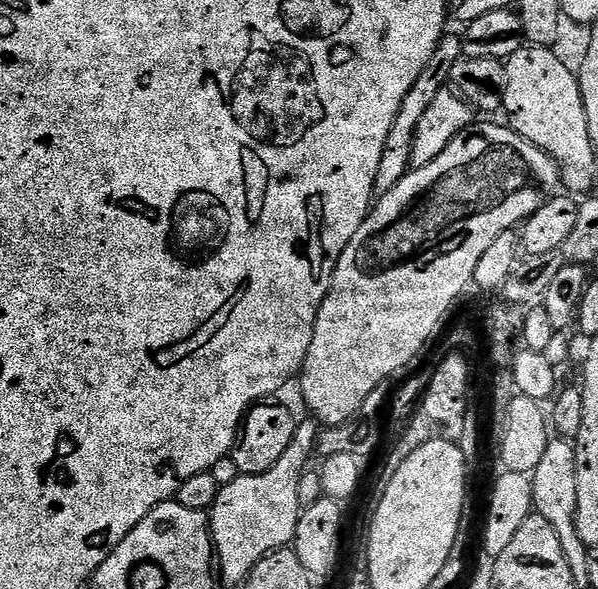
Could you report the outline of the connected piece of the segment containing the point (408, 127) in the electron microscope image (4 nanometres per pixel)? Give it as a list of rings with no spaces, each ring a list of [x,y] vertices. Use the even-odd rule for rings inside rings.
[[[460,35],[442,36],[435,54],[431,56],[431,62],[423,68],[423,74],[415,80],[415,86],[407,90],[407,98],[403,98],[403,106],[399,106],[399,114],[395,114],[395,122],[391,126],[391,134],[387,134],[387,142],[383,146],[383,158],[379,158],[379,170],[375,170],[375,182],[373,183],[374,193],[378,197],[387,194],[387,190],[395,190],[399,182],[413,168],[413,147],[419,126],[423,122],[423,114],[435,102],[436,96],[449,84],[449,75],[455,66],[463,58],[463,40]]]

